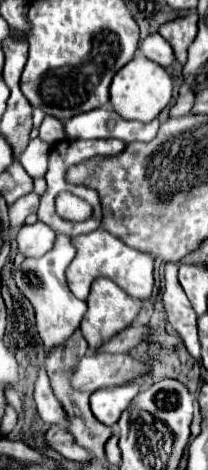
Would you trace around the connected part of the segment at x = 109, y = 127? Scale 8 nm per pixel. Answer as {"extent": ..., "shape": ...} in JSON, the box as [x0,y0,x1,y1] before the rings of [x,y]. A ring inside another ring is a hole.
{"extent":[64,110,161,144],"shape":[[[91,110],[78,114],[64,122],[64,129],[69,140],[119,138],[125,144],[129,142],[151,142],[157,136],[161,122],[155,118],[149,124],[133,122],[121,118],[113,110]]]}

